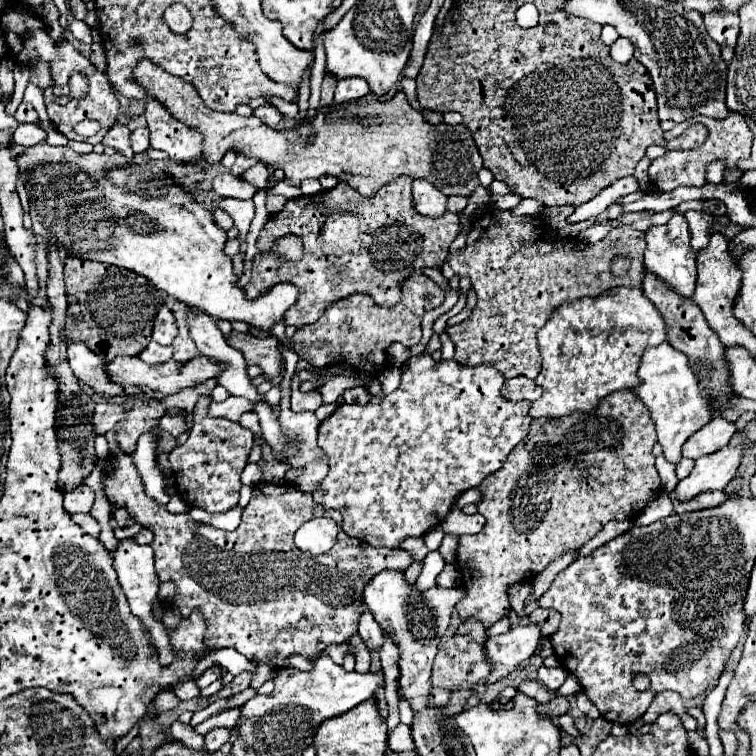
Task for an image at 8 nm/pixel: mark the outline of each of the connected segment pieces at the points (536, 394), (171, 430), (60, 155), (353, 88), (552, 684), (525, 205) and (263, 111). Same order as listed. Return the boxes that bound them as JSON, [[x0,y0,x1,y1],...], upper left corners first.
[[502,376,542,402],[158,413,186,438],[18,144,298,332],[336,78,370,102],[538,666,568,690],[512,198,544,216],[254,106,282,128]]

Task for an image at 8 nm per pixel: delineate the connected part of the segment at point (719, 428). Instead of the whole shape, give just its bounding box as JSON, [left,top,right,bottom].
[682,416,736,460]

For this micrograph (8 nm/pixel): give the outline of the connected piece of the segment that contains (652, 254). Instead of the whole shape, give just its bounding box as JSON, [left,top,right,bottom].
[644,216,696,298]

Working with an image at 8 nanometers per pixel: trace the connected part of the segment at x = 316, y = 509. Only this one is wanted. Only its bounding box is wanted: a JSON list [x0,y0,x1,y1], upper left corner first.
[106,454,414,668]

